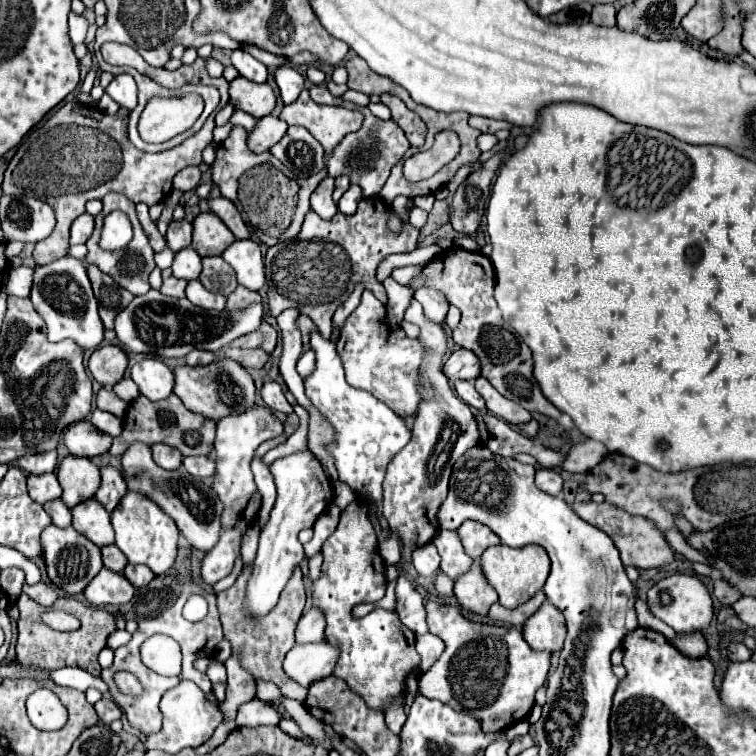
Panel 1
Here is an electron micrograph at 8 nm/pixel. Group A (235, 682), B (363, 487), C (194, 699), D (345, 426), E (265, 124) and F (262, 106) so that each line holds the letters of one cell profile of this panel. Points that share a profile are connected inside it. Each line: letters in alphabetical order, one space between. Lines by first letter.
A
B D
C
E
F

